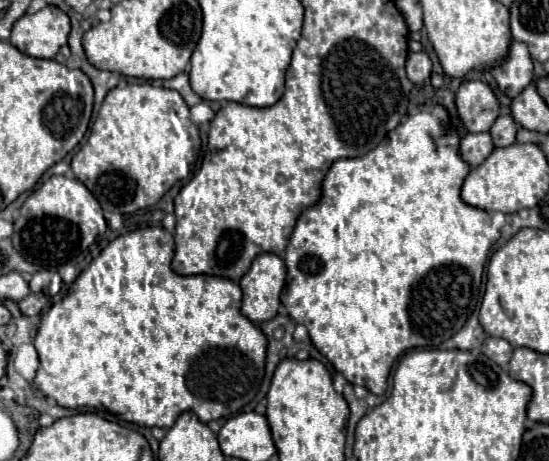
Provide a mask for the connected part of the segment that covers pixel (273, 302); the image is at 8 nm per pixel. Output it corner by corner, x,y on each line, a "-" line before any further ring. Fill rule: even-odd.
272,252
258,254
250,270
240,278
240,288
244,292
242,314
246,314
246,318
256,324
272,320
278,314
284,282
284,260

